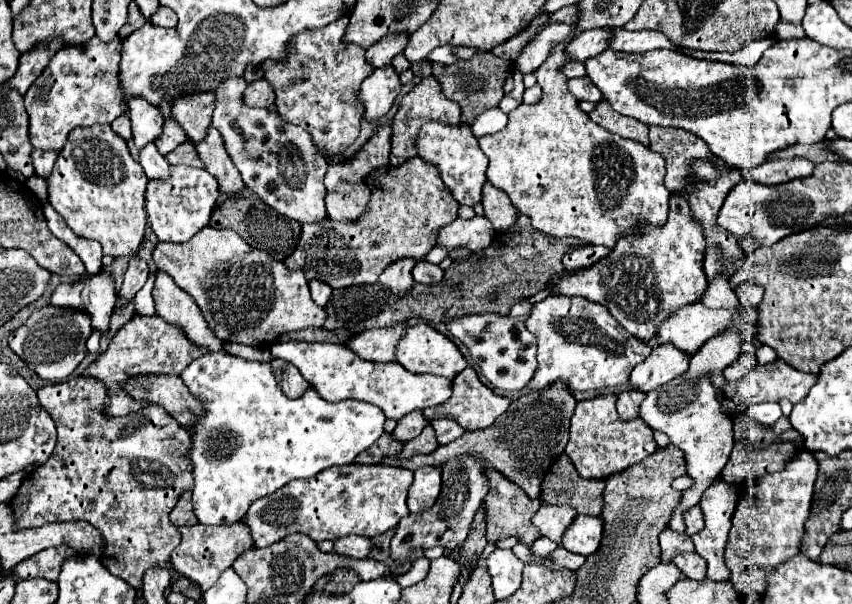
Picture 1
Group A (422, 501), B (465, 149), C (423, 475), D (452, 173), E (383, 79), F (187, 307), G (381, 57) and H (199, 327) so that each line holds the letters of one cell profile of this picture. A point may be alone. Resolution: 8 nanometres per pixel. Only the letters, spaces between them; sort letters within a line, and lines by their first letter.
A C
B D
E
F H
G

